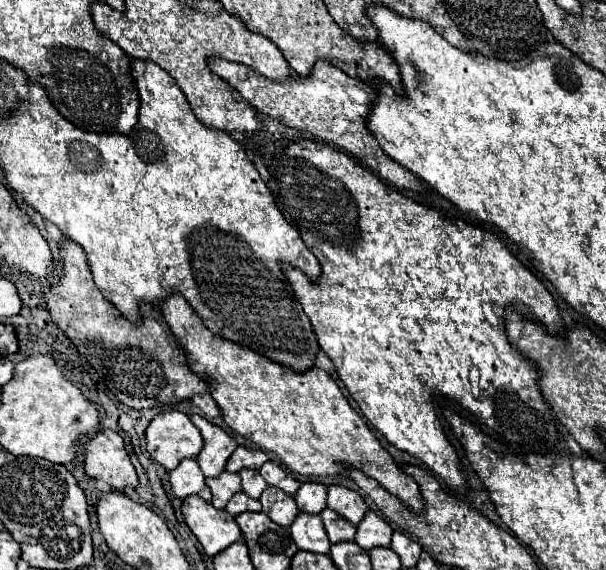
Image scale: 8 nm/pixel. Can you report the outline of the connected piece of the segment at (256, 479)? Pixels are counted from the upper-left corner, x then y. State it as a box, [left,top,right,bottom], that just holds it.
[239,469,267,499]

